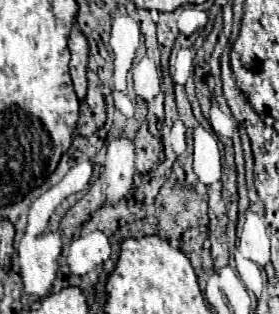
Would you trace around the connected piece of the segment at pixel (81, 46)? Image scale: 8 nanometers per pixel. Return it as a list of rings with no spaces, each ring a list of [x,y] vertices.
[[[77,25],[71,29],[69,51],[71,51],[71,79],[79,101],[83,101],[87,93],[85,73],[87,73],[87,61],[89,61],[89,45],[87,45],[87,37],[77,29]]]

